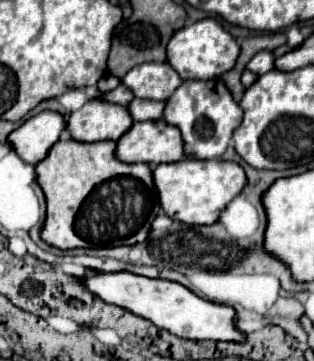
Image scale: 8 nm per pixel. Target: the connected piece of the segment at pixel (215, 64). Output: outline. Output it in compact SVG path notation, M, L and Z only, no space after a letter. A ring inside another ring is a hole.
M201 19L191 25L185 25L183 29L171 35L171 41L167 43L165 63L169 63L179 73L181 79L209 81L231 71L237 61L237 55L239 45L235 43L235 39L215 19Z

